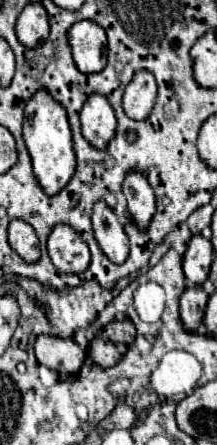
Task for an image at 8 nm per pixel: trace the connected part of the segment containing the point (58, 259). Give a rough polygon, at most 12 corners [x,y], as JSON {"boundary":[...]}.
{"boundary":[[67,224],[51,228],[47,252],[57,270],[81,274],[89,248]]}

